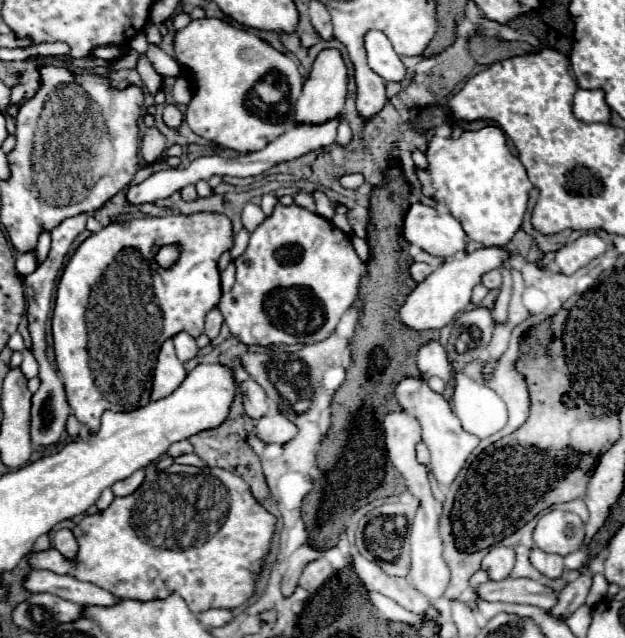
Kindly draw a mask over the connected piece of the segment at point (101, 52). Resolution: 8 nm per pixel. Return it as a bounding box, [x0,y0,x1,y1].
[92,46,122,61]

